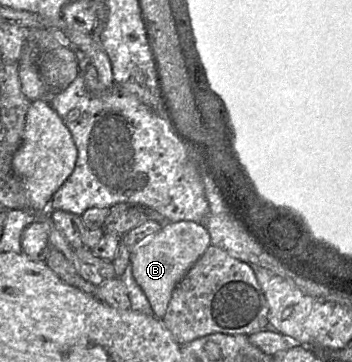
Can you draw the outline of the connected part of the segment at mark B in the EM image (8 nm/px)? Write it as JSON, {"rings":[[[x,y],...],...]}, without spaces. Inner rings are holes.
{"rings":[[[177,221],[166,222],[158,232],[131,251],[133,277],[146,295],[155,317],[164,317],[173,290],[210,244],[209,232],[203,224]]]}

